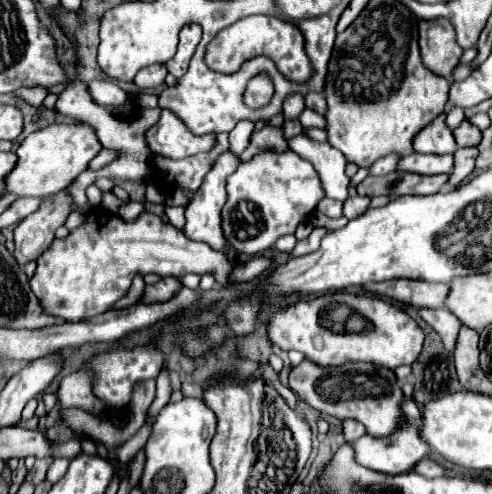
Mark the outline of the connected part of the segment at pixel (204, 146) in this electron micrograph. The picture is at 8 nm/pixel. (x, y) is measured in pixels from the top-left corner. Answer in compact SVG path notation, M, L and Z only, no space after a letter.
M163 109L159 123L155 123L147 133L147 143L151 153L183 159L201 151L209 151L215 145L215 135L197 137L177 115L173 115L173 111Z

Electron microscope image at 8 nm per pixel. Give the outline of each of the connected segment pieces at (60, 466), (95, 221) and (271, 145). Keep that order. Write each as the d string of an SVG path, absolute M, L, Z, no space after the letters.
M55 459L47 471L47 477L63 477L65 471L69 467L69 461L67 459Z
M101 209L101 211L89 213L85 225L71 231L71 235L65 241L53 241L51 247L37 259L37 269L35 269L35 275L31 277L31 289L41 301L41 307L45 309L45 313L63 317L65 321L81 321L81 319L89 319L93 315L105 313L115 301L125 297L137 273L141 275L157 273L161 277L177 277L177 279L181 279L187 273L197 273L197 275L213 273L217 283L227 287L231 269L233 265L227 261L227 257L221 251L215 251L205 243L189 241L183 235L183 231L175 229L173 225L165 223L153 213L143 211L135 223L125 223L121 217Z
M265 123L263 129L255 131L251 135L251 141L249 141L249 147L239 155L241 161L249 161L253 159L257 153L263 153L263 151L285 151L289 149L287 147L287 141L283 137L283 127L271 127L269 123Z

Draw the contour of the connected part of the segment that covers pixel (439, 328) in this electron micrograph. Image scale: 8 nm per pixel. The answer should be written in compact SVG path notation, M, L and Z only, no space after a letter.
M421 309L419 315L425 319L425 323L429 327L433 327L441 335L445 349L453 355L457 335L459 335L459 327L461 327L457 317L453 317L447 309Z

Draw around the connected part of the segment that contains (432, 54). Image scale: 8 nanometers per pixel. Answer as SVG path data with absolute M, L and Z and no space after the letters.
M443 17L419 21L419 51L423 65L445 79L453 75L463 55L463 49L455 41L453 25Z

